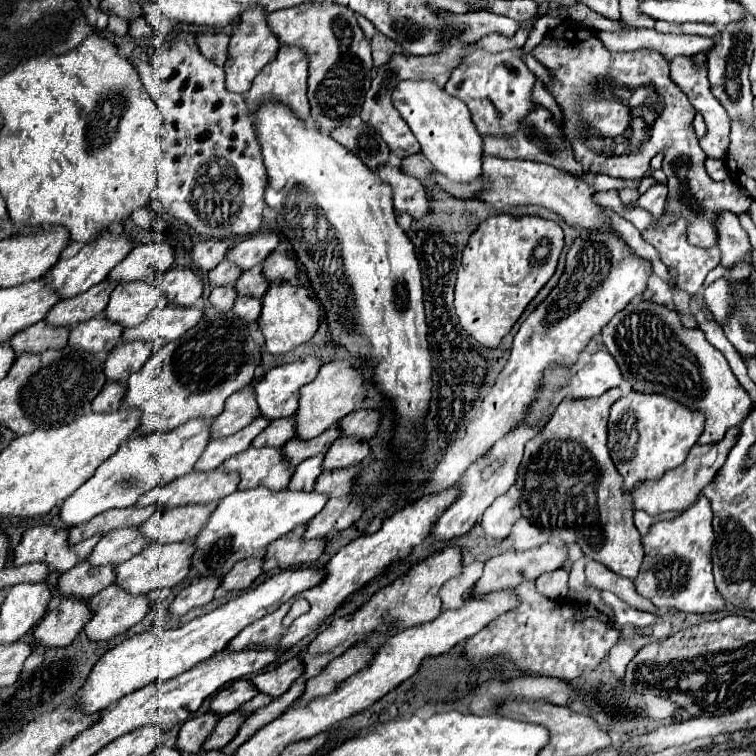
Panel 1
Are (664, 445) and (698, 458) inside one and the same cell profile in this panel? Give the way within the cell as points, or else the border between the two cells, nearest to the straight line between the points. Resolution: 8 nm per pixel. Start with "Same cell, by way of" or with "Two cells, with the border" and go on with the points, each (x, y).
Two cells, with the border (626, 490), (634, 489), (640, 481), (659, 479), (667, 470), (680, 466), (687, 459), (691, 448), (697, 443)

